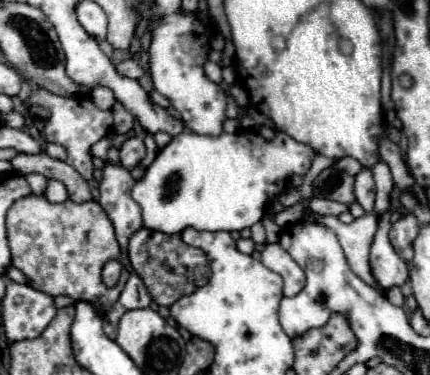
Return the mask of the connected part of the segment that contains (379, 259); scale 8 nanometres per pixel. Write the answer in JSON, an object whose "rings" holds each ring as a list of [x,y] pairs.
{"rings":[[[390,213],[382,217],[382,223],[378,225],[372,249],[370,249],[370,269],[372,277],[382,289],[388,289],[392,285],[404,285],[408,279],[408,265],[406,261],[396,253],[396,249],[390,245],[388,231],[390,231]]]}

